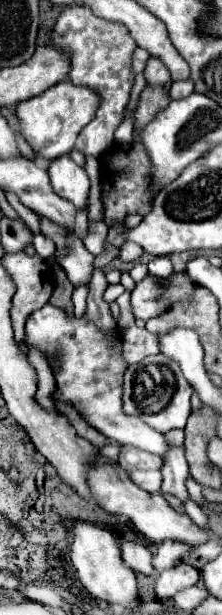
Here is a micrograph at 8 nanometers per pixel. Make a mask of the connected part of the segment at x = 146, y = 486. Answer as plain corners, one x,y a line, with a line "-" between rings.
135,470
135,472
131,472
131,478
133,478
133,482
137,482
137,486
141,486
147,492
159,492
161,480
163,480
161,472
155,472
155,470
151,470
151,472

